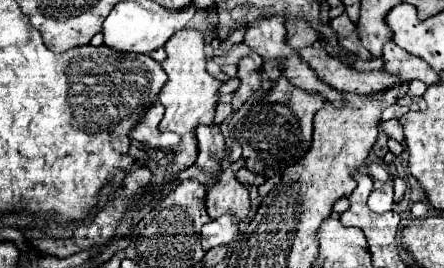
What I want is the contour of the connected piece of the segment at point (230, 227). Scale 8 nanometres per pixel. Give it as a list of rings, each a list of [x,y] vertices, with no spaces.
[[[223,214],[221,218],[205,224],[201,228],[201,244],[203,250],[223,246],[233,242],[239,236],[239,222],[235,220],[233,214]]]

